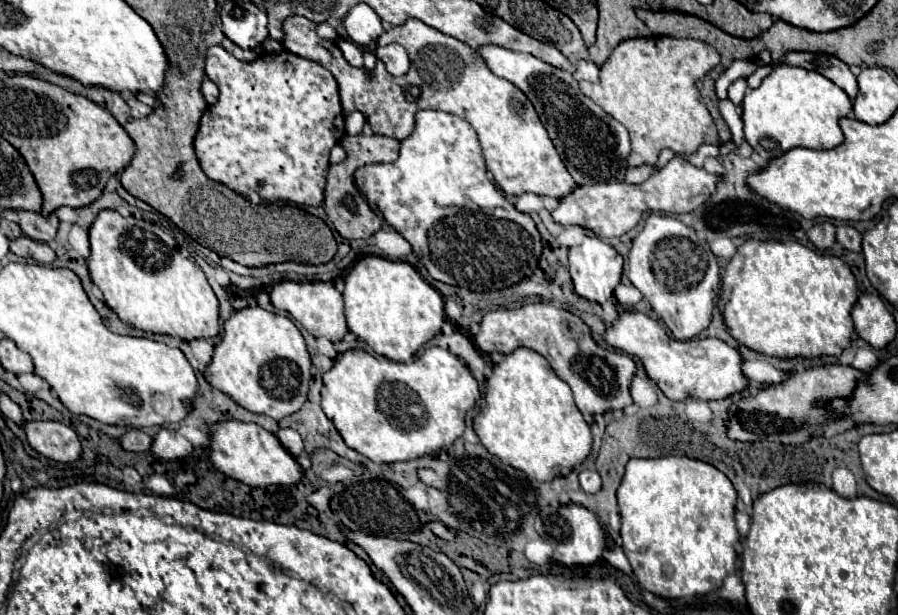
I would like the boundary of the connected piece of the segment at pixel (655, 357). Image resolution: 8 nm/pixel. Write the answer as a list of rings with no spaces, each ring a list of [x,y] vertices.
[[[622,313],[618,323],[608,327],[606,331],[608,345],[626,351],[628,355],[636,355],[642,359],[644,369],[652,381],[664,391],[664,395],[672,401],[686,401],[690,397],[696,399],[726,399],[734,393],[742,393],[748,389],[748,377],[742,371],[742,353],[728,343],[706,337],[706,339],[690,339],[678,341],[672,339],[658,321],[644,313]]]

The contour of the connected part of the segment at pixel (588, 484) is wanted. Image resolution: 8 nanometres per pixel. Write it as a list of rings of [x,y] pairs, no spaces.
[[[586,469],[580,473],[580,485],[586,493],[598,493],[602,487],[602,481],[600,481],[600,475],[596,471]]]

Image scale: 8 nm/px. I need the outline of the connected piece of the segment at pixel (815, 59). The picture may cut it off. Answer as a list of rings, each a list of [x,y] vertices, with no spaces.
[[[788,53],[784,55],[784,61],[790,65],[798,65],[810,71],[818,71],[830,81],[834,81],[840,89],[846,91],[846,95],[854,101],[858,93],[858,83],[854,73],[846,63],[842,63],[834,55],[824,55],[824,53]]]

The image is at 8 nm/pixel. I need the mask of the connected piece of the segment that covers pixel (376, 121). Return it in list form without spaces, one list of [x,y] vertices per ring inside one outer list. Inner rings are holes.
[[[286,17],[282,29],[284,47],[298,57],[324,65],[338,83],[344,113],[362,111],[374,133],[404,141],[414,131],[416,111],[442,109],[466,119],[476,129],[486,167],[506,195],[518,197],[522,193],[536,193],[560,199],[578,187],[526,95],[510,81],[496,77],[466,43],[440,33],[418,19],[408,19],[404,25],[384,31],[378,43],[400,43],[408,51],[410,71],[404,77],[394,77],[386,71],[384,61],[378,59],[374,77],[368,79],[364,77],[364,69],[356,69],[344,61],[344,55],[334,41],[318,37],[316,23],[306,17]]]

